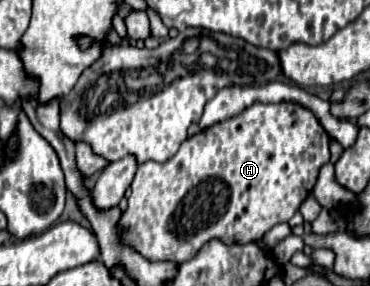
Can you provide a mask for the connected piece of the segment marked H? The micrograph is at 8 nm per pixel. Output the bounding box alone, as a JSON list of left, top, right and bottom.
[120,102,330,262]

